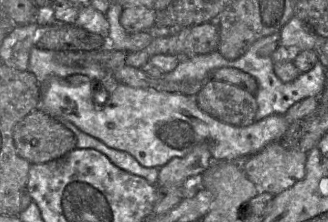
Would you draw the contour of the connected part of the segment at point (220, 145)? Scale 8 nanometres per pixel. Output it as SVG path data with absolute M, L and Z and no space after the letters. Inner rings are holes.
M52 78L43 87L40 85L40 107L38 109L42 109L53 118L70 121L79 130L99 139L111 148L128 152L147 168L160 168L175 157L187 155L200 143L210 145L212 161L241 163L243 159L260 152L267 145L279 141L290 126L284 115L273 114L249 126L237 127L213 118L199 108L195 98L184 94L130 87L123 83L118 83L108 96L106 89L107 87L103 83L96 80L72 85L66 79Z

